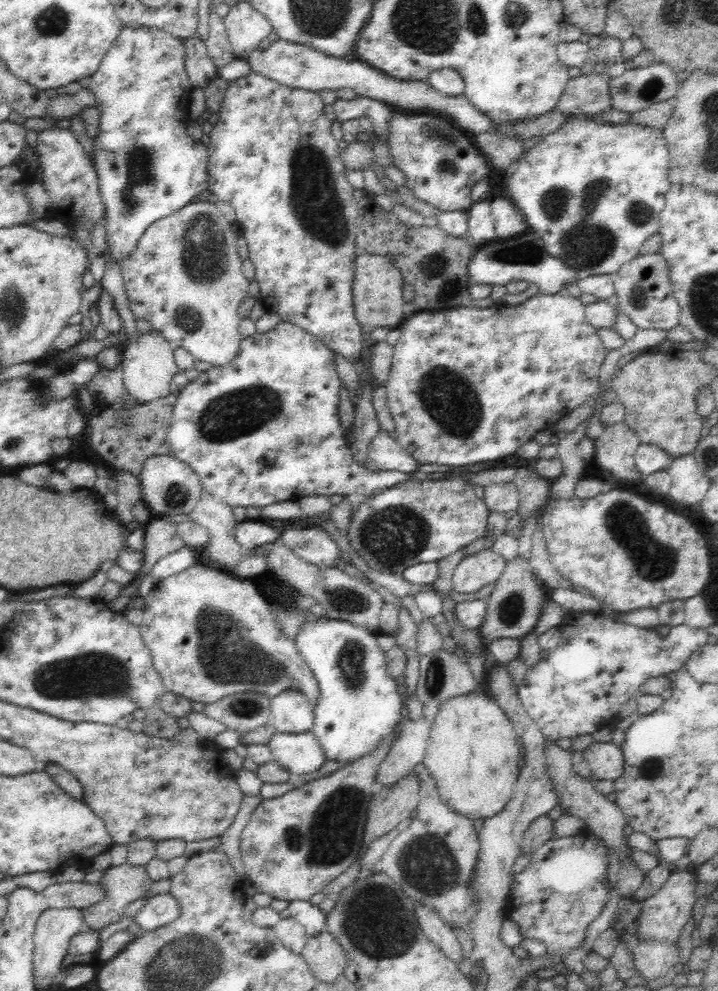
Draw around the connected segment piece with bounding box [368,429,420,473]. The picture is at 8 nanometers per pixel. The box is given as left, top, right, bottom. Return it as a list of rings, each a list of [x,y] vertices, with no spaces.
[[[378,430],[376,436],[370,440],[368,458],[376,463],[380,471],[414,472],[419,462],[392,438],[392,433]]]

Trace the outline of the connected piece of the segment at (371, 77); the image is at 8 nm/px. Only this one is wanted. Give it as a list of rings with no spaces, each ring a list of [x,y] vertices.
[[[276,40],[271,42],[267,48],[256,47],[252,52],[246,52],[246,56],[237,56],[244,59],[250,66],[251,73],[268,77],[275,83],[285,87],[304,89],[307,91],[334,90],[338,92],[341,88],[352,88],[358,97],[368,97],[372,100],[383,102],[392,110],[404,111],[407,113],[434,113],[442,118],[450,120],[456,124],[460,130],[466,134],[476,134],[481,132],[498,131],[502,135],[516,137],[525,140],[540,137],[540,140],[558,129],[564,123],[572,119],[588,119],[596,123],[608,125],[625,125],[634,123],[631,113],[622,112],[614,108],[598,112],[598,114],[571,114],[558,111],[556,109],[546,112],[538,118],[526,118],[520,122],[504,122],[497,124],[488,118],[480,109],[476,108],[463,94],[458,96],[448,96],[430,88],[426,81],[410,82],[410,80],[396,80],[392,76],[373,68],[363,60],[346,62],[344,58],[328,56],[325,52],[312,48],[308,44],[290,42],[289,40]]]

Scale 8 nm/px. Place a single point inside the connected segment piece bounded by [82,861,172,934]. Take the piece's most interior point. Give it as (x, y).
(122, 885)

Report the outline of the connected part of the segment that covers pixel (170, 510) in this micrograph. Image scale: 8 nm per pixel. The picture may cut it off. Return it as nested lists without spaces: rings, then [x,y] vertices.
[[[170,454],[148,456],[142,464],[138,478],[141,484],[142,501],[146,503],[154,517],[189,514],[204,492],[203,484],[194,469]]]

